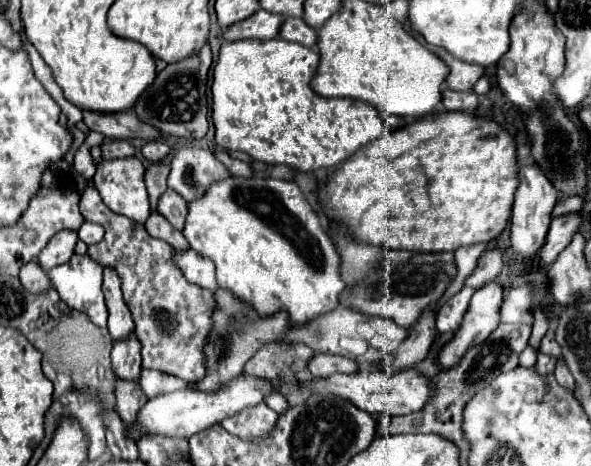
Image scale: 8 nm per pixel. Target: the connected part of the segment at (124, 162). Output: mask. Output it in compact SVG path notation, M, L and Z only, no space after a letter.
M136 157L128 159L114 159L114 161L102 161L96 169L94 183L98 193L102 195L102 201L112 213L124 215L136 223L144 223L150 217L150 203L148 203L148 191L144 185L144 165Z

